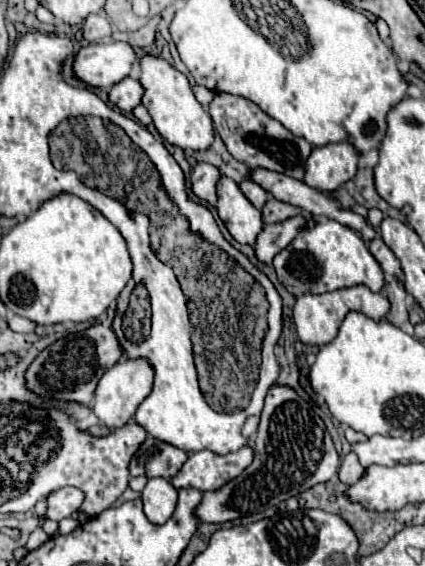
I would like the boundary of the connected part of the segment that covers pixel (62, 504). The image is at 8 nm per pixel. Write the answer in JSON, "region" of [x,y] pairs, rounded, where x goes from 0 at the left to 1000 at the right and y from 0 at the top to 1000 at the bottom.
{"region":[[[146,860],[132,871],[113,875],[113,903],[108,913],[127,920],[146,920],[155,913],[174,913],[188,903],[188,892],[198,885],[193,867],[179,860]]]}

